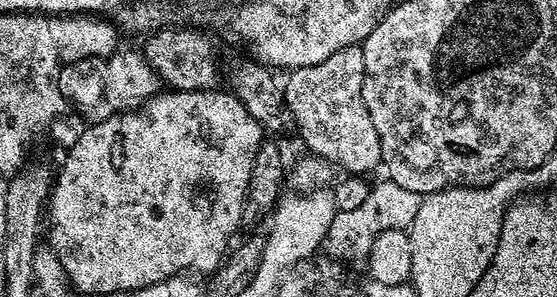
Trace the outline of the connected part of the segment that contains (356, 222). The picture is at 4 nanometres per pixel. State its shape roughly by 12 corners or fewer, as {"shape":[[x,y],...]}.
{"shape":[[391,179],[330,223],[323,252],[365,262],[380,232],[407,230],[423,196]]}

